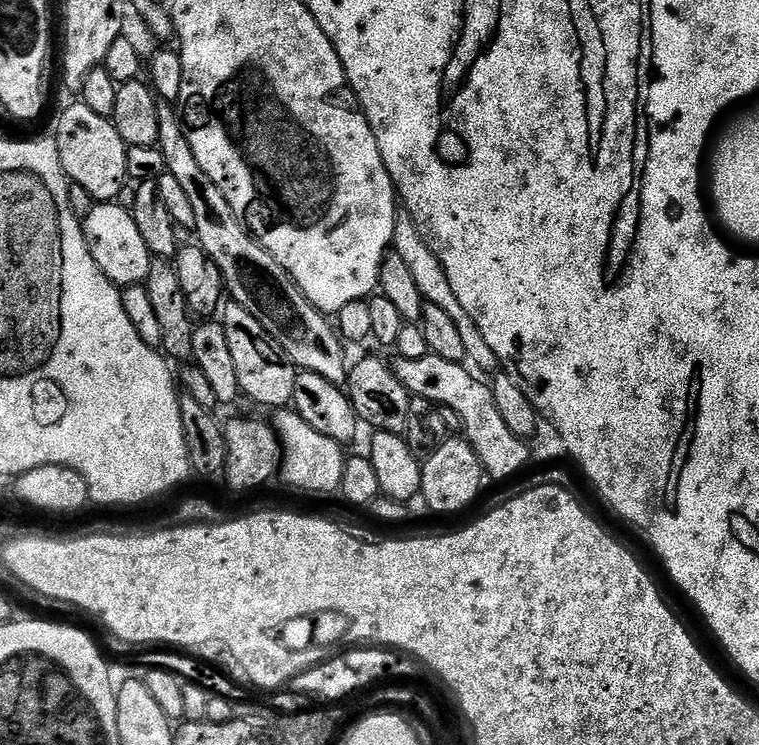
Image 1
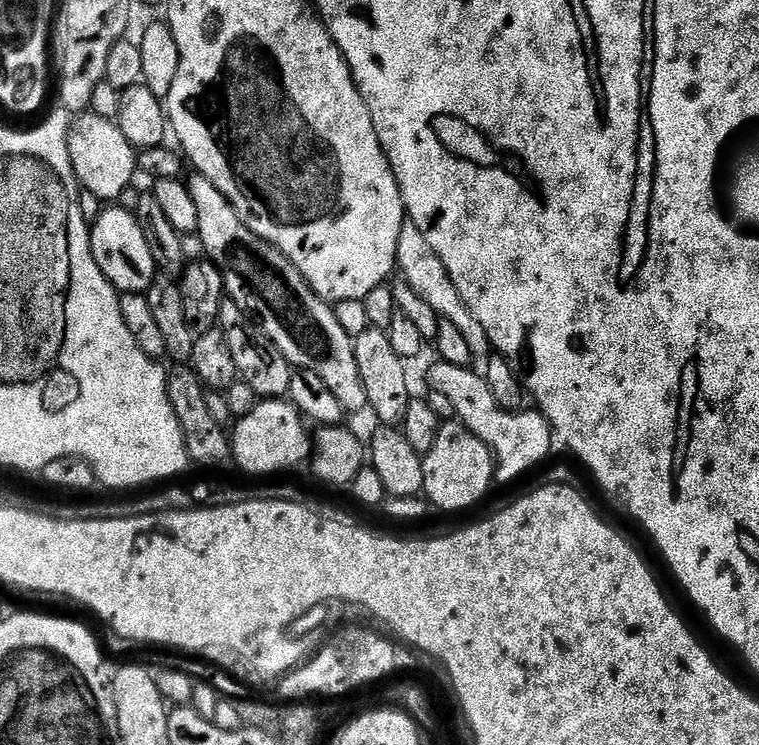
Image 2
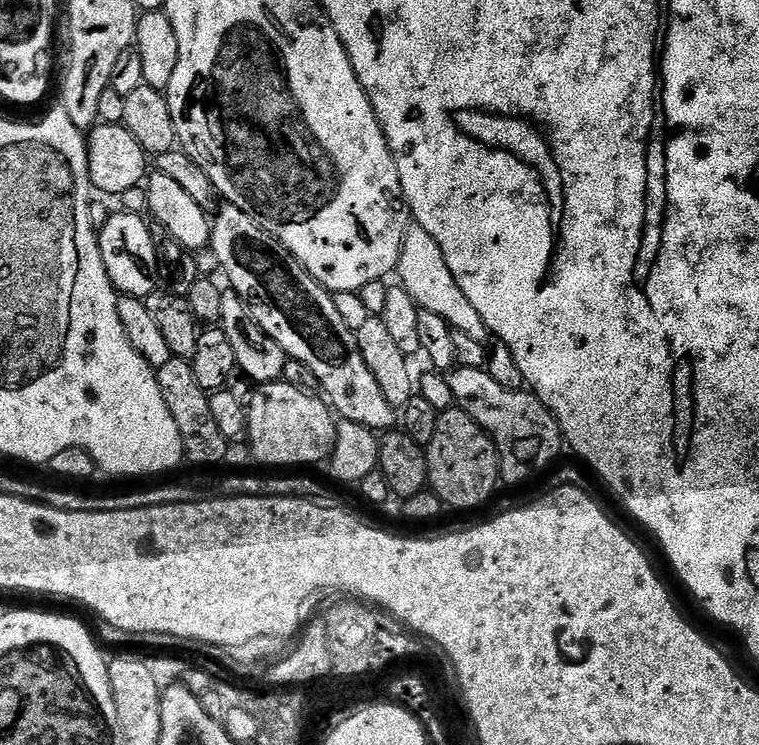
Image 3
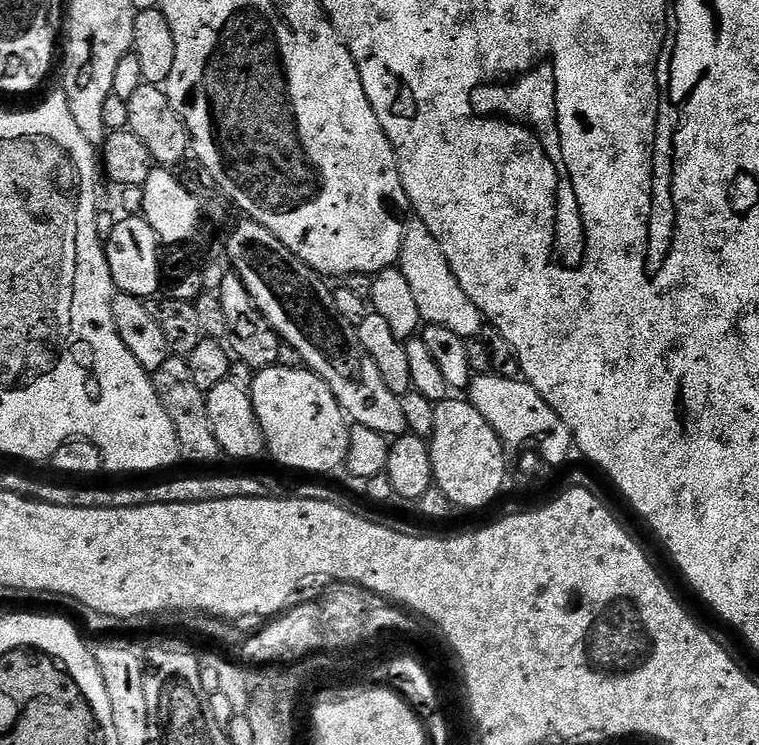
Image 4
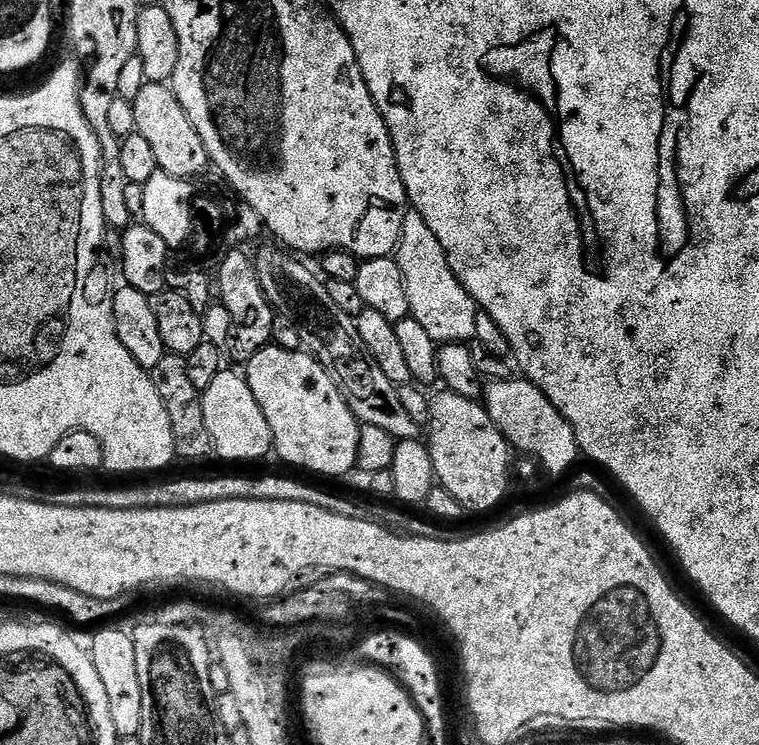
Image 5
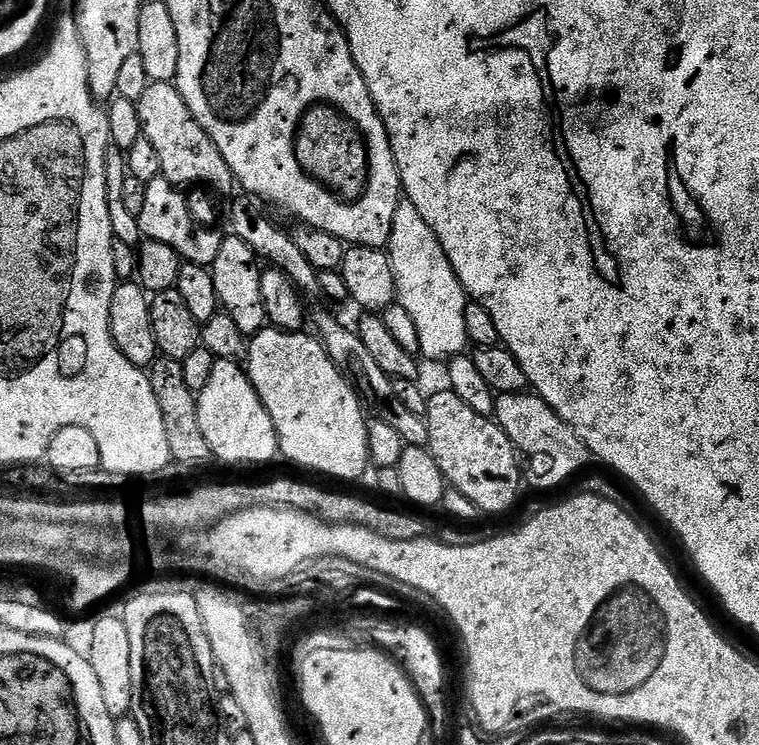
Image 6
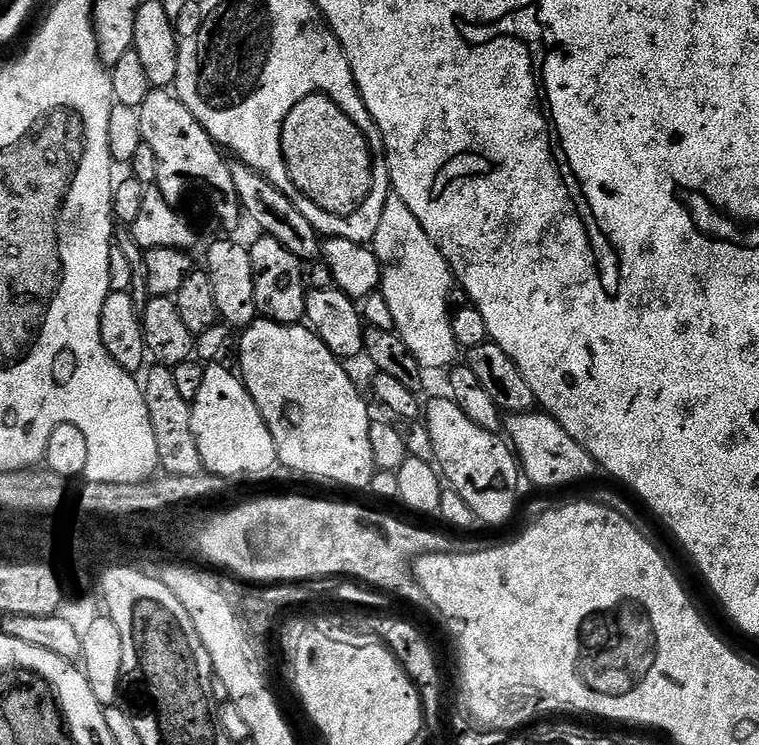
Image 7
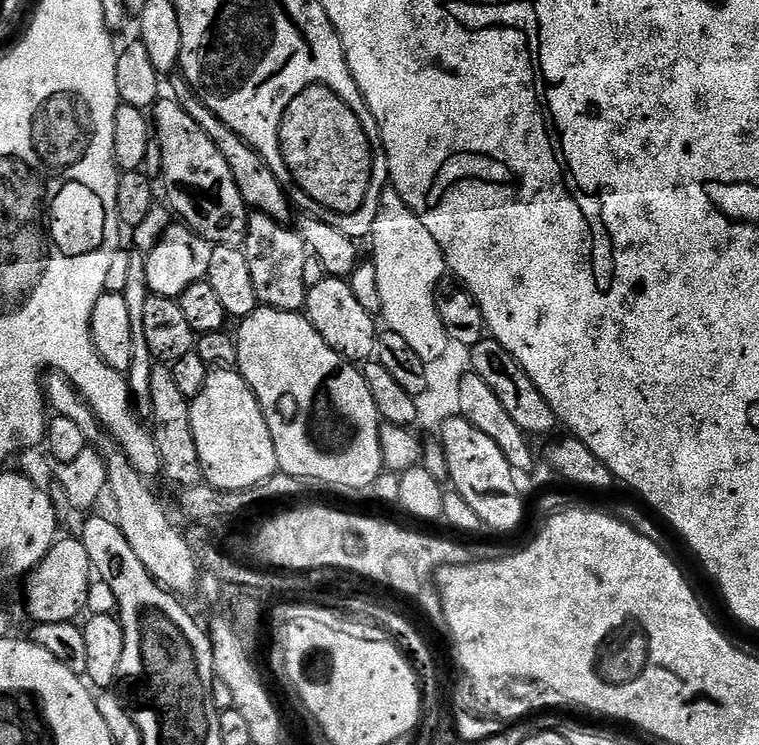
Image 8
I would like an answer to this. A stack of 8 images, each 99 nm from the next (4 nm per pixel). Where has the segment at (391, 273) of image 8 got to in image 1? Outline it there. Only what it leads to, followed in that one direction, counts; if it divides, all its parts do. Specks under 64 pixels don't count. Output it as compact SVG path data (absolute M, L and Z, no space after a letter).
M401 211L396 217L392 248L398 254L402 254L402 259L406 262L414 282L418 282L418 290L424 296L425 301L444 310L447 317L454 322L455 329L458 330L465 347L467 363L477 373L495 373L498 365L494 350L490 350L490 346L486 346L486 338L482 338L482 334L478 334L478 326L474 326L474 318L470 318L470 314L466 314L466 310L462 310L462 302L458 302L458 298L454 298L454 290L450 290L450 278L446 278L446 270L442 270L442 262L438 262L438 258L432 253L430 246L426 246L422 234L416 229L416 224L412 221L412 215L409 212Z

